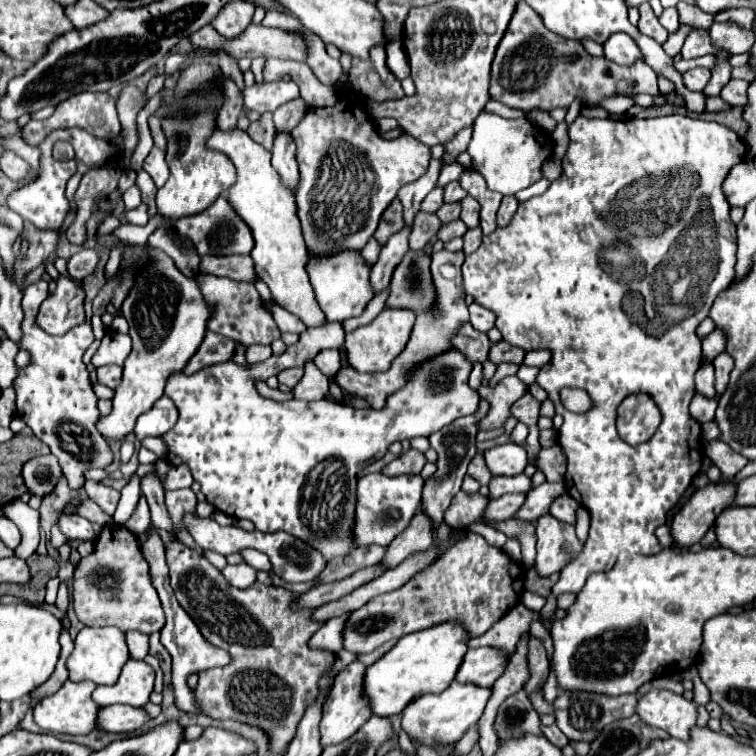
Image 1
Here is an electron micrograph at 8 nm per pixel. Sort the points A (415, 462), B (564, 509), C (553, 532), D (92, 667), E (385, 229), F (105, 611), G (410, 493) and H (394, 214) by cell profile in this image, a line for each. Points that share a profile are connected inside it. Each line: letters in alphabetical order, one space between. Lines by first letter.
A
B
C
D
E H
F
G

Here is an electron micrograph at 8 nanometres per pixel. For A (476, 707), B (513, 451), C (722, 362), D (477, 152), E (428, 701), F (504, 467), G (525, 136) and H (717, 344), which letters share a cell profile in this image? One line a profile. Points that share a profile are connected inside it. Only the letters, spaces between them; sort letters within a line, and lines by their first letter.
A E
B F
C
D G
H

